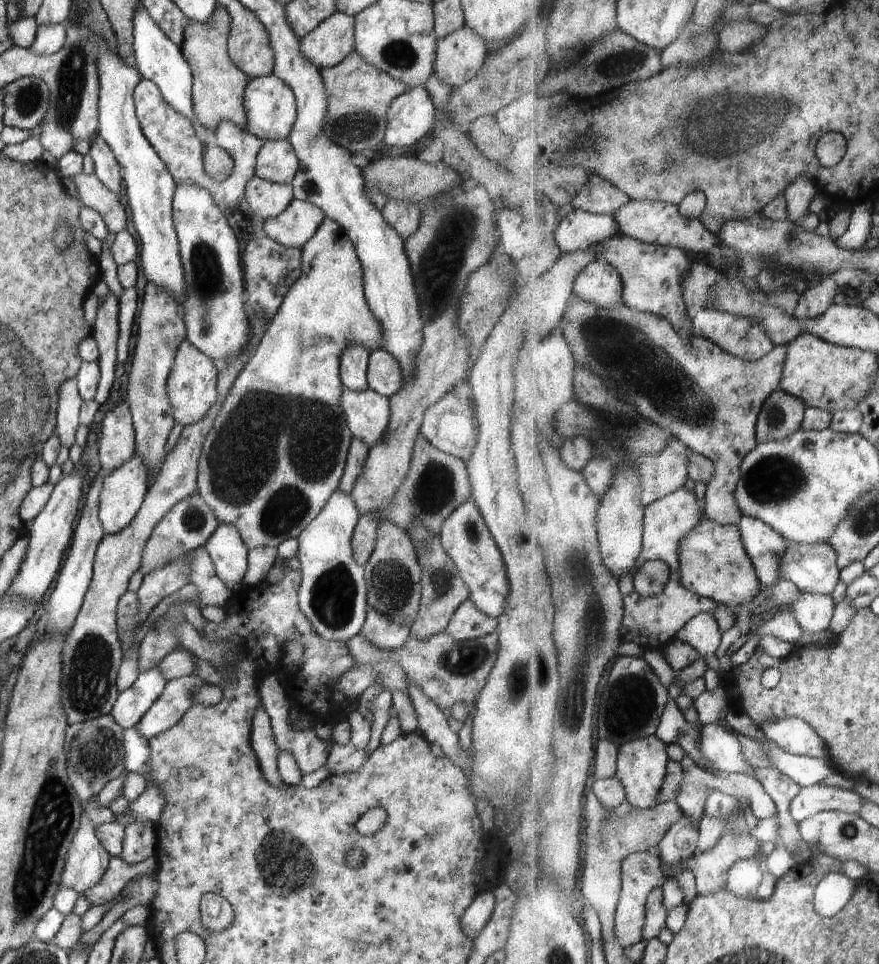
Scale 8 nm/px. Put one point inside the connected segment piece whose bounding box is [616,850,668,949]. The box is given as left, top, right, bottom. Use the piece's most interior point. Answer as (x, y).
(643, 872)

